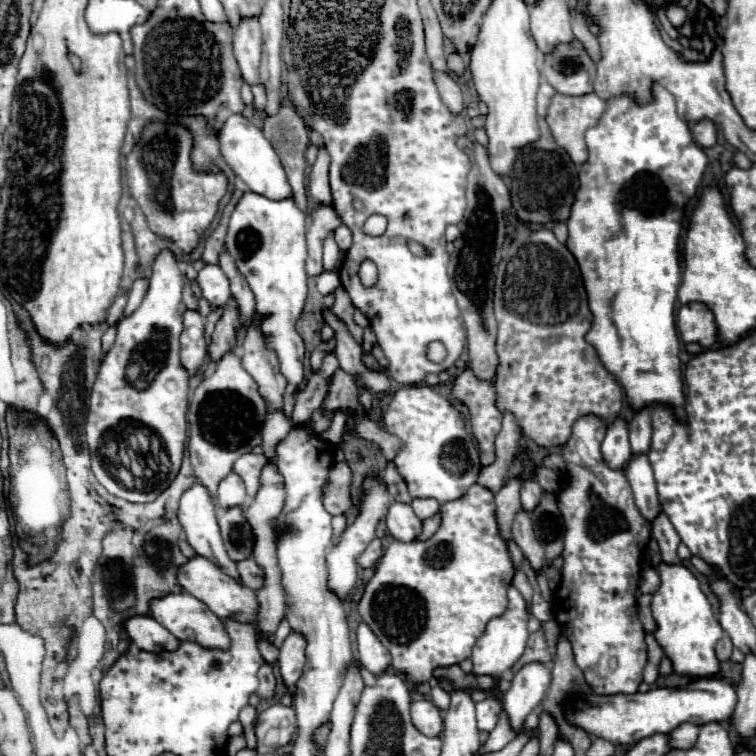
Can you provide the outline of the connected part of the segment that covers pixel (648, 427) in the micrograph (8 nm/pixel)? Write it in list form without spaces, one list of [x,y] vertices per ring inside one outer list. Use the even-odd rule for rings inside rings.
[[[640,410],[634,414],[630,422],[630,446],[632,454],[648,454],[652,442],[652,420],[650,420],[650,410]]]

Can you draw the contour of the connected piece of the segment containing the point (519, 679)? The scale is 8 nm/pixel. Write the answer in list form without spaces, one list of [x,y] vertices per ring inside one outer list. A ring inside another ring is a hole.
[[[542,662],[524,664],[512,678],[512,686],[504,694],[504,710],[516,732],[522,730],[524,718],[540,704],[550,686],[550,670]]]

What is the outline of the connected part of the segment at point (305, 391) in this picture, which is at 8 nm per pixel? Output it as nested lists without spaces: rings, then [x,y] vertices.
[[[326,354],[320,372],[312,374],[310,380],[308,380],[308,384],[302,386],[302,388],[298,388],[294,392],[296,404],[294,404],[294,410],[290,414],[294,426],[304,426],[312,418],[312,412],[322,406],[324,396],[328,392],[326,380],[336,372],[336,368],[338,368],[336,356],[334,354]]]

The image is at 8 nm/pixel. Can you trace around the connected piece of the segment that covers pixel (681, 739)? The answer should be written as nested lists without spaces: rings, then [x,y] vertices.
[[[680,724],[678,728],[674,728],[668,734],[668,744],[672,748],[690,748],[696,742],[696,732],[700,730],[700,726],[696,724]]]

